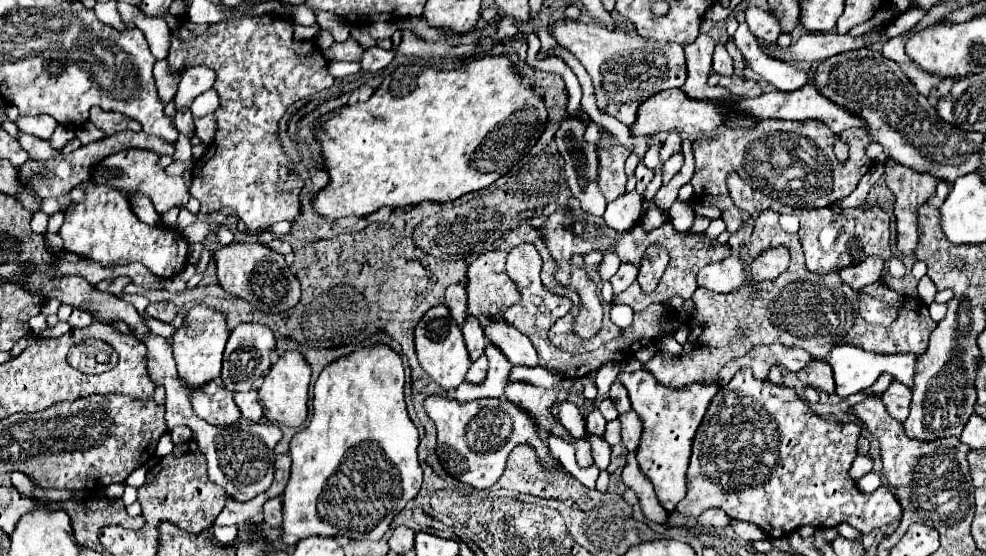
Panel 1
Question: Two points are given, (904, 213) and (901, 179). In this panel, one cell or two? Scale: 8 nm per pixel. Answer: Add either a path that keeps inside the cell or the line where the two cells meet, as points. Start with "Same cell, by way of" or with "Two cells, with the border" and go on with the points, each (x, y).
Same cell, by way of (905, 197)

